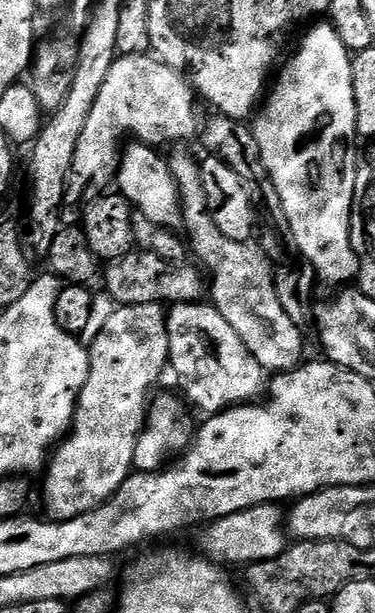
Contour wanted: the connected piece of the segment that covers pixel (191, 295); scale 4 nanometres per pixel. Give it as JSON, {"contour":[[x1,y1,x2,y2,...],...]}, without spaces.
{"contour":[[150,248,136,249,134,252,106,263,107,290,119,306,137,304,178,304,181,302,202,302,209,294,209,278,198,265,172,264,161,260]]}

